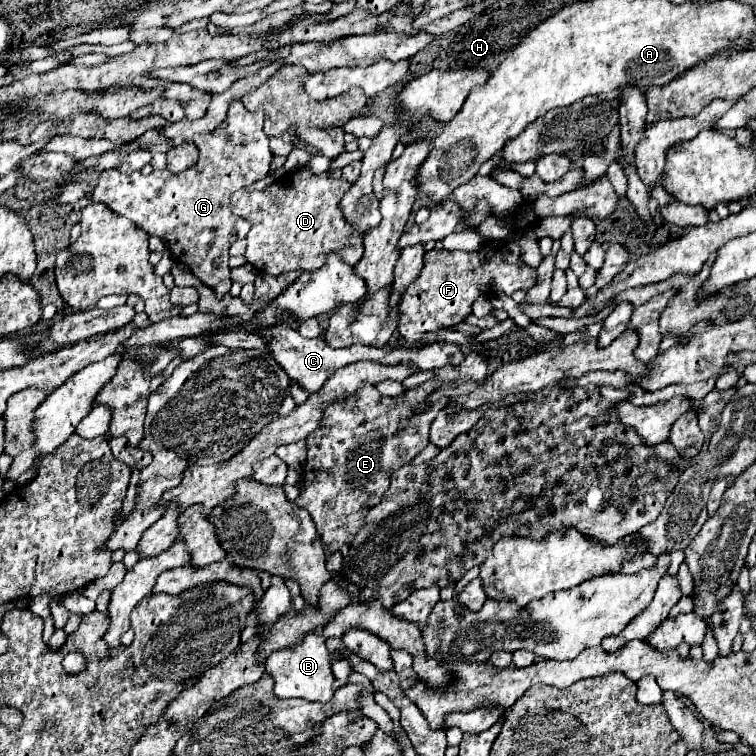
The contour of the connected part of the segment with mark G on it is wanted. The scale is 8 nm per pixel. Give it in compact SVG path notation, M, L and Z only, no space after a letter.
M234 102L226 120L216 130L194 136L200 158L192 168L180 174L152 170L148 176L140 172L122 174L118 170L104 170L92 192L92 200L104 202L110 210L122 214L146 234L162 238L174 260L184 264L218 298L222 298L232 286L228 248L232 242L246 238L250 230L246 218L232 216L230 198L236 190L266 178L272 160L262 124L262 112L248 112L240 102Z

